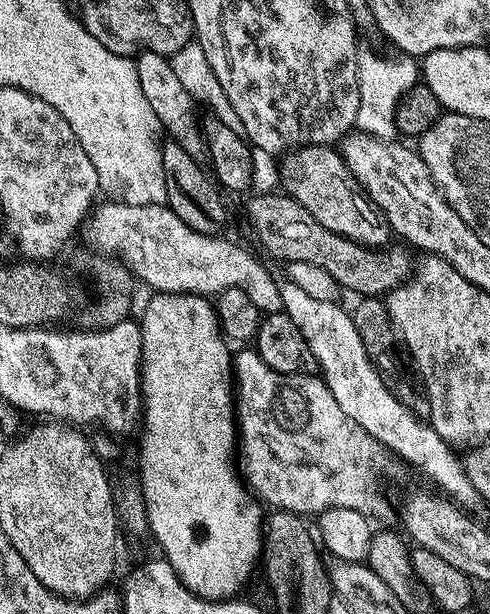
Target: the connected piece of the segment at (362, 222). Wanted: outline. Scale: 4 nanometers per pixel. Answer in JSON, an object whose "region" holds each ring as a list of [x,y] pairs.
{"region":[[[308,144],[284,155],[281,160],[281,180],[284,185],[292,184],[303,195],[303,207],[311,211],[313,218],[317,218],[325,230],[333,230],[337,238],[379,250],[387,246],[383,244],[389,243],[393,237],[387,213],[365,191],[354,170],[343,159],[342,151],[326,144]]]}

